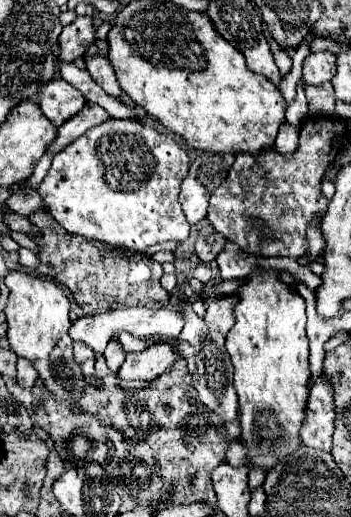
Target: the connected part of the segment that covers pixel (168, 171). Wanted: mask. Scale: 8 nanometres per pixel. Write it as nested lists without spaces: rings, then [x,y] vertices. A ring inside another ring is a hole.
[[[109,117],[105,123],[89,129],[53,157],[51,169],[39,183],[37,193],[53,219],[69,233],[133,251],[145,251],[161,241],[185,241],[189,237],[189,223],[185,221],[177,201],[179,187],[185,173],[189,173],[189,165],[189,155],[171,133],[159,133],[145,123]]]

